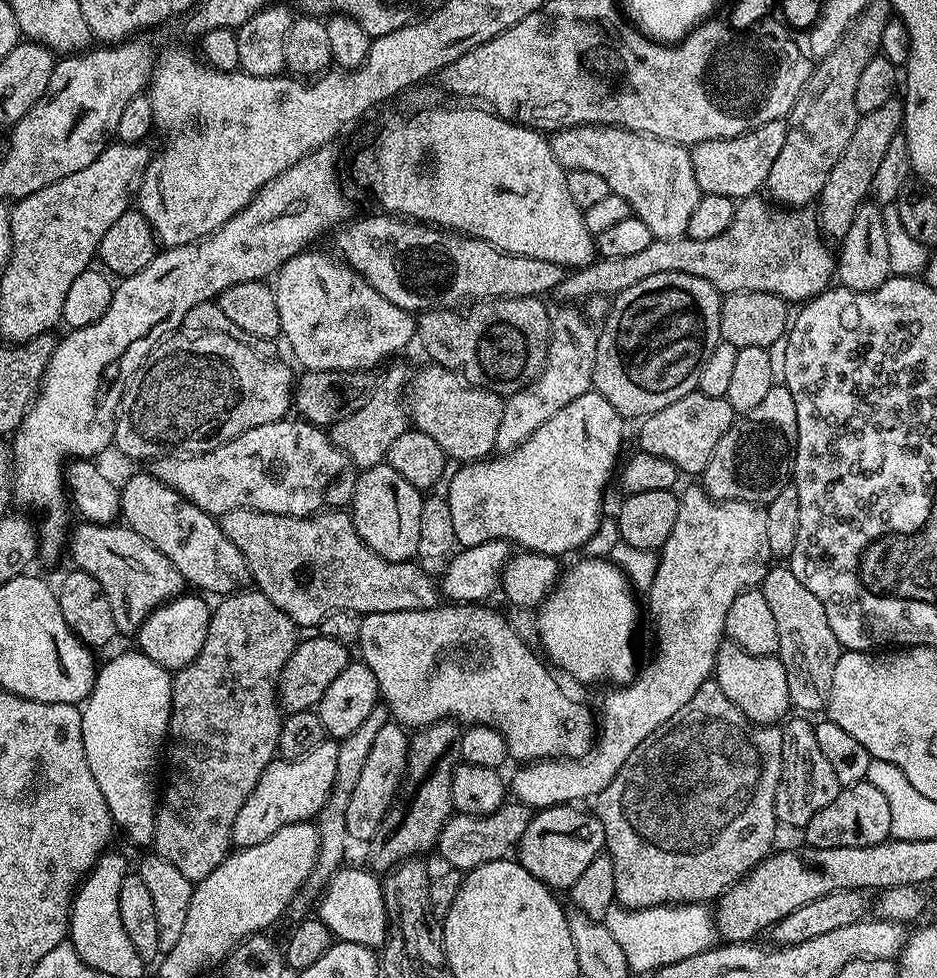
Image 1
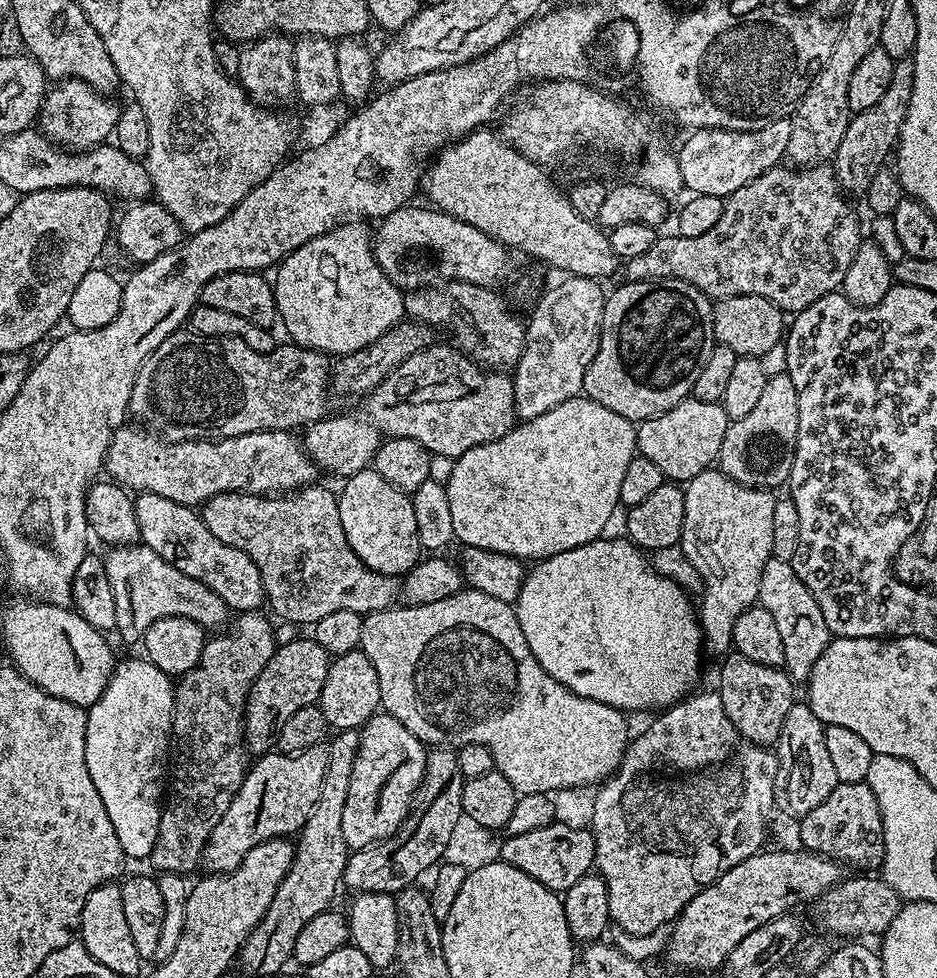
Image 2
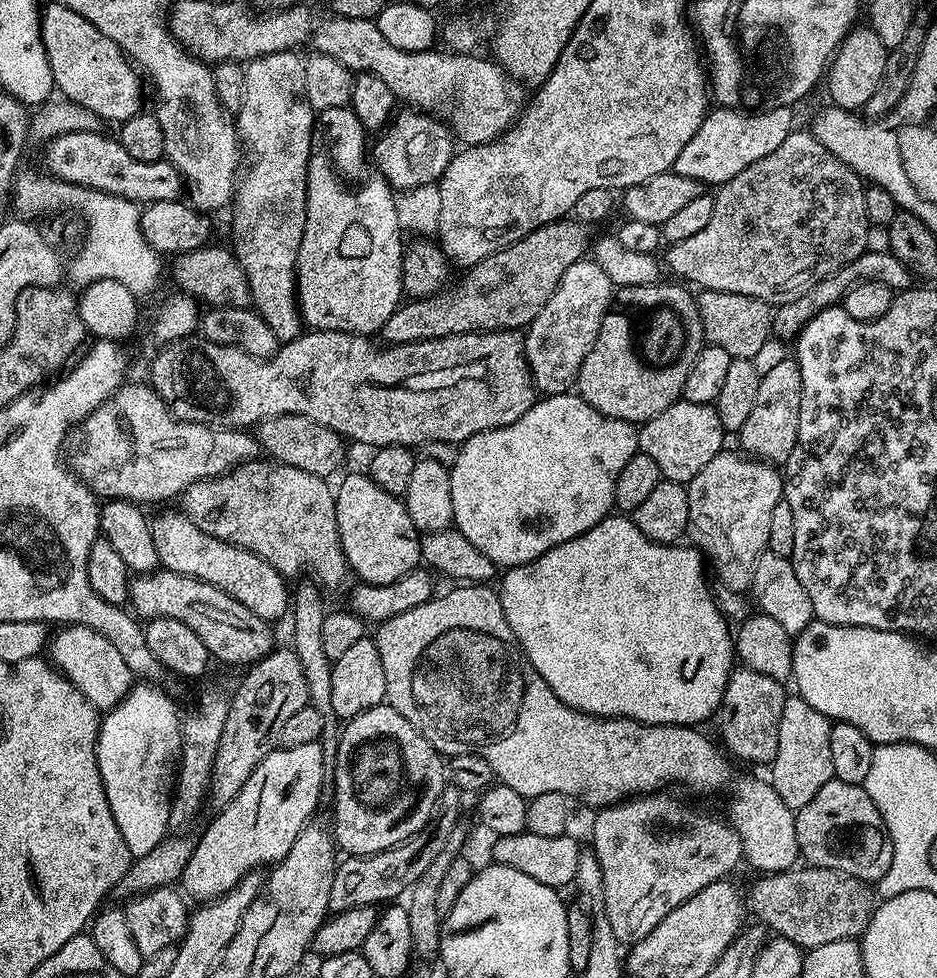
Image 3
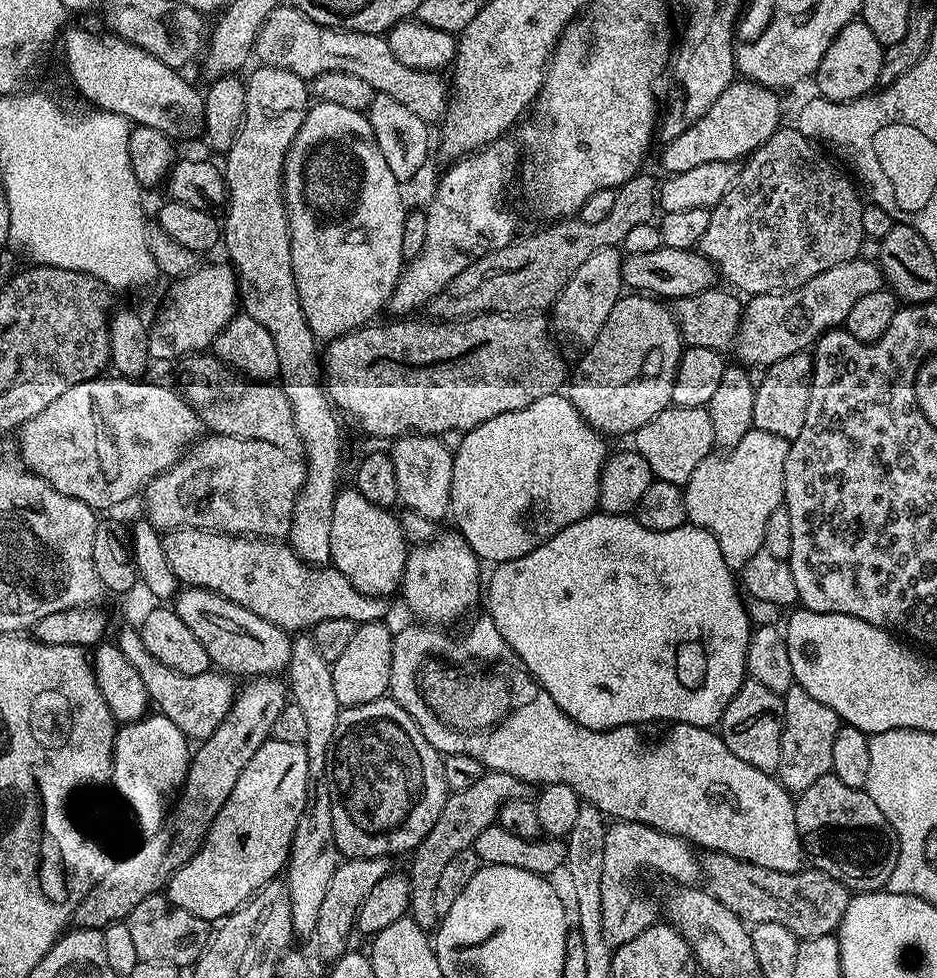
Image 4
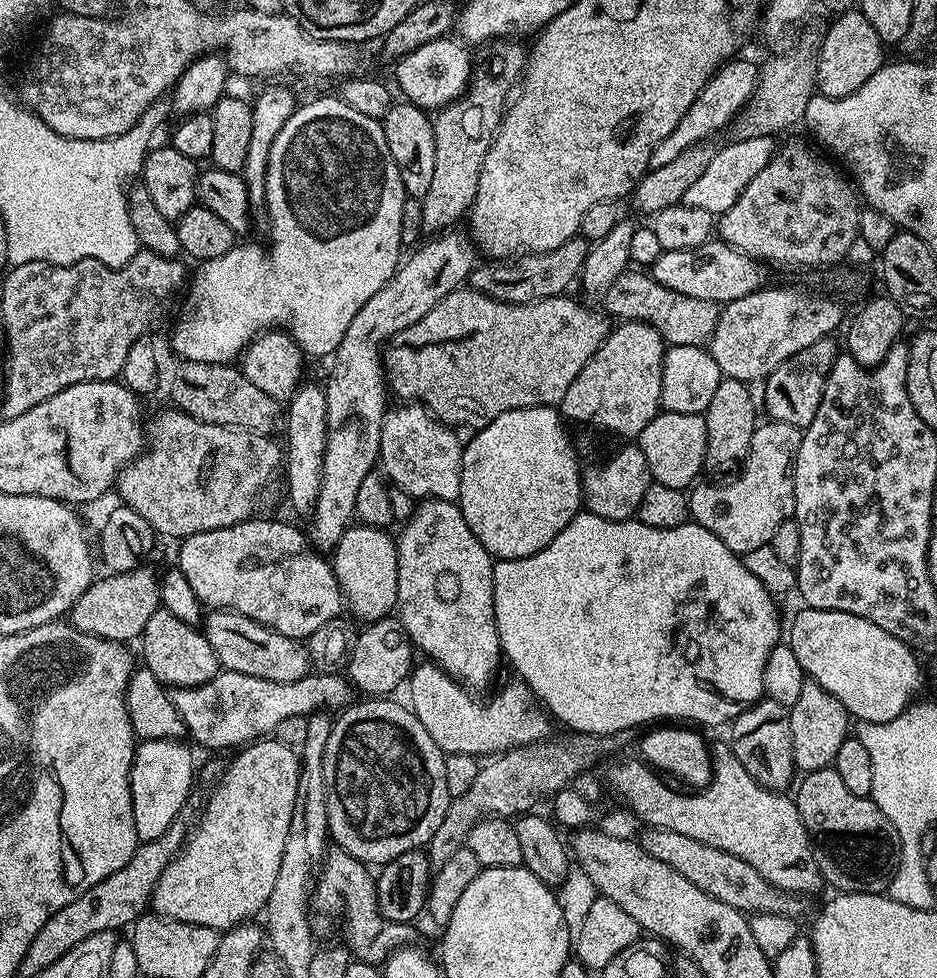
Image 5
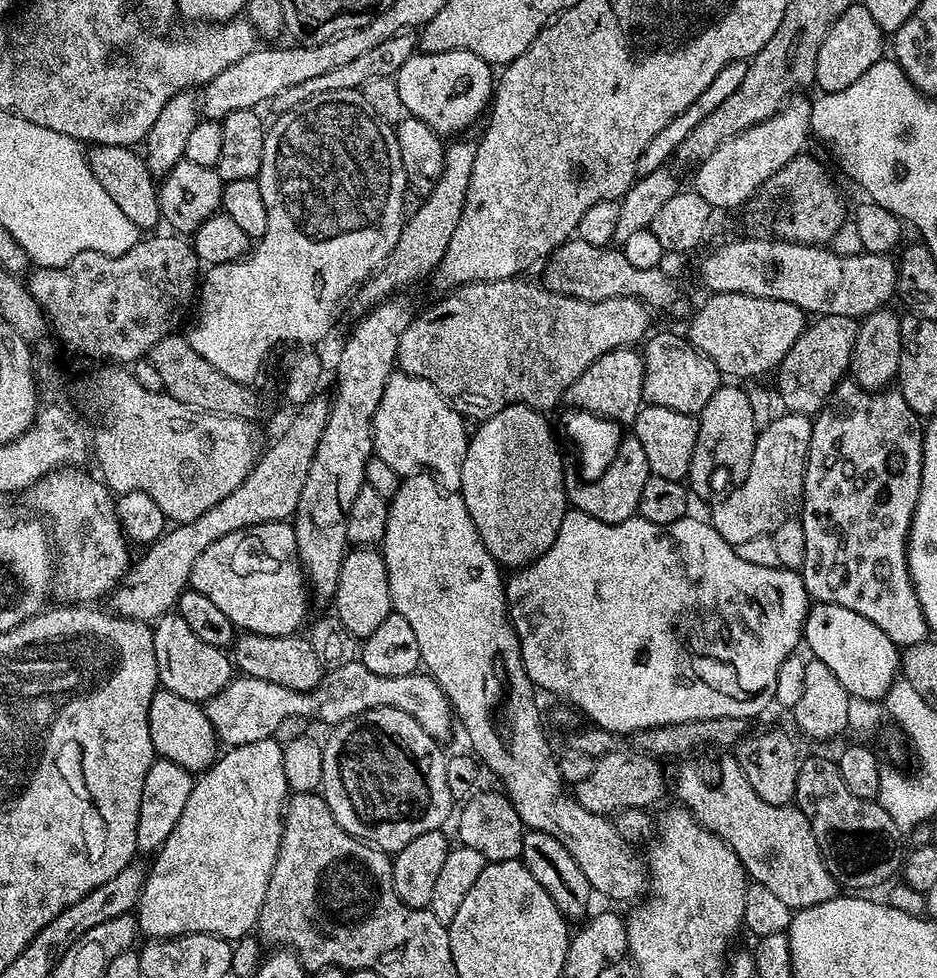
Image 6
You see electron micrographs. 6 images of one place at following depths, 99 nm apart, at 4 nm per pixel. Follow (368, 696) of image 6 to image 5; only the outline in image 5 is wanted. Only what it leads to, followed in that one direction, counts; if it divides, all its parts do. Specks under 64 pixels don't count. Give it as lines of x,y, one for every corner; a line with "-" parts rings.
217,672
214,678
202,686
190,686
189,688
173,688
170,695
174,702
174,710
182,718
185,731
193,736
204,748
232,748
239,749
261,738
267,737
285,718
295,716
308,716
317,710
340,710
353,699
354,689
347,679
340,674
309,674
303,676
298,682
270,682
266,678
250,678
250,674
238,674
237,672

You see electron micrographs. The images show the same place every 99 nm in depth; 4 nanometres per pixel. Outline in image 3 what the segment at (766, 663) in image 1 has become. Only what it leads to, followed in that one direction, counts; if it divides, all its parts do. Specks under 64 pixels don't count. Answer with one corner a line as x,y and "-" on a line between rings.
733,667
718,713
720,734
733,757
736,755
748,764
771,765
778,754
778,722
782,722
784,688
781,681
766,678
766,674
758,674
758,670

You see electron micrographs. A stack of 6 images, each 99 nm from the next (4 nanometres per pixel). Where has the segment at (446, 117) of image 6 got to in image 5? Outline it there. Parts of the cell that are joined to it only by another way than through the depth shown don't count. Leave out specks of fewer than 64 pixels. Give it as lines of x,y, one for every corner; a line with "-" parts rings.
445,38
426,42
426,46
418,46
416,50
410,50
401,60
395,61
396,84
395,87
404,91
403,99
409,104
416,104
425,110
439,110
445,108
451,100
456,100
465,90
468,89
468,79
472,76
472,66
474,63
473,53
465,47
459,39

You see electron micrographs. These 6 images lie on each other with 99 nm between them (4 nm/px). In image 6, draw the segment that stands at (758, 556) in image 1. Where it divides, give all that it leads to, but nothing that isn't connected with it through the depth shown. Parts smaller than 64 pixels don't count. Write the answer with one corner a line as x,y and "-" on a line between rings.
796,412
783,415
777,415
765,429
758,432
754,458
750,462
750,474
746,474
746,478
735,485
736,489
721,504
712,508
712,528
718,530
718,534
722,534
722,538
726,538
726,542
733,546
738,542
746,542
750,538
758,538
778,530
782,522
793,519
799,513
800,505
804,503
804,475
810,450
813,417
800,416

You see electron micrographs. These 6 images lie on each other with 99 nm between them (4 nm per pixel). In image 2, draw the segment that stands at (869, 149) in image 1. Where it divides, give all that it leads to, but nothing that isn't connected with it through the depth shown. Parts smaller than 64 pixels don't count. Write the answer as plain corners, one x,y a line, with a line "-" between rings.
910,58
897,60
894,74
890,74
890,87
880,101
870,106
870,110
855,113
849,120
846,134
842,134
842,142
834,157
836,180
849,197
863,197
874,176
885,167
884,159
893,155
906,110
910,110
910,94
914,94
914,62

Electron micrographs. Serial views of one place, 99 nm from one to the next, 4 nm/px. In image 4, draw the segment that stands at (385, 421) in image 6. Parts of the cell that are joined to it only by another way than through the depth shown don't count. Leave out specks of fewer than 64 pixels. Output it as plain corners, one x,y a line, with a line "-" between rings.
409,434
401,436
390,448
390,455
394,462
394,476
398,478
399,503
404,508
414,510
422,518
430,518
433,522
449,515
452,507
450,498
450,482
452,481
451,447
444,445
445,441
439,436
421,436

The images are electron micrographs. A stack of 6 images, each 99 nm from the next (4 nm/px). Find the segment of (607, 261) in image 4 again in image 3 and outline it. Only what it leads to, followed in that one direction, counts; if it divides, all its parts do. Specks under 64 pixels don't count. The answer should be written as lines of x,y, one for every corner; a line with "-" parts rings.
595,259
574,262
574,266
562,274
554,294
532,319
523,337
524,356
528,360
528,369
532,371
537,393
562,396
573,391
582,362
586,362
586,354
590,354
604,316
613,303
614,285

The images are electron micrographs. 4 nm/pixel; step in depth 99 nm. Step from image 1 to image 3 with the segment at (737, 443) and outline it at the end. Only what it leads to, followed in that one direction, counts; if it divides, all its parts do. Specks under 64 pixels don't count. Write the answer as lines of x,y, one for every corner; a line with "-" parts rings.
795,359
780,360
763,369
758,382
758,394
754,407
746,422
742,422
738,433
739,447
749,457
763,460
773,466
787,465
790,454
798,442
798,422
802,410
802,370
798,370

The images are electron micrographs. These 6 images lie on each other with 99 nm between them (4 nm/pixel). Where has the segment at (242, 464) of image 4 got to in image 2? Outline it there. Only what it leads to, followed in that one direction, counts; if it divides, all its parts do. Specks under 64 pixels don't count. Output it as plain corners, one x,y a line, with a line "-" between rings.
297,488
291,494
255,496
253,492
223,492
202,505
202,515
210,534
242,550
258,566
267,607
272,607
284,620
292,624
315,626
326,614
338,610
354,610
361,614
377,612
393,607
402,592
397,577
383,576
370,570
350,550
346,542
346,530
342,530
342,518
338,518
338,496
328,488

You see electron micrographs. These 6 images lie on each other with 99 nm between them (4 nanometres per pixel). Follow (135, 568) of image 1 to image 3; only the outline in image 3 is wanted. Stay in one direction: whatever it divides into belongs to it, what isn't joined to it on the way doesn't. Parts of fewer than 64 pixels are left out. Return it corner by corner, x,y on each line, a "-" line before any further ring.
163,570
137,575
130,584
130,608
137,617
145,621
153,620
155,616
165,616
178,618
178,622
186,622
186,626
190,626
190,630
194,630
194,634
202,638
202,646
206,646
213,661
251,666
274,648
273,625
269,621
246,610
242,602
234,602
234,598
218,590
218,586
210,586
198,578

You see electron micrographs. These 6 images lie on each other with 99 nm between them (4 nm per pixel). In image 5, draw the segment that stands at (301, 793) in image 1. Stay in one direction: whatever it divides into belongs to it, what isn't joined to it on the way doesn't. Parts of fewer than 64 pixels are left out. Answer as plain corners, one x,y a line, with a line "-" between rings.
261,738
241,747
233,756
236,757
229,762
224,777
222,772
215,781
216,789
209,794
204,804
204,813
201,816
199,813
194,827
188,833
188,839
184,841
184,847
176,853
176,857
158,878
150,908
159,916
227,930
251,921
265,911
271,891
274,890
279,866
282,865
286,832
290,827
291,810
300,776
301,757
282,742
271,738

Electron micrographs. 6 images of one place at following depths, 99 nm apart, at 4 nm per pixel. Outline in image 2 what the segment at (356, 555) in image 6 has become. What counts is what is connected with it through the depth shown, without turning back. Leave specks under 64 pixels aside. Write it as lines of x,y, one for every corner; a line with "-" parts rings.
371,466
347,477
343,484
344,489
338,492
338,518
342,518
350,550
370,570
383,576
403,577
422,558
411,495
390,486

